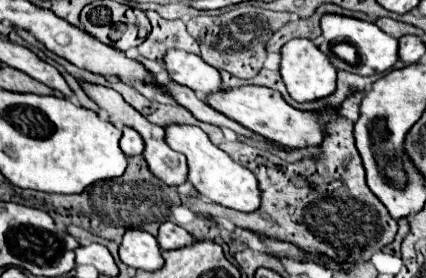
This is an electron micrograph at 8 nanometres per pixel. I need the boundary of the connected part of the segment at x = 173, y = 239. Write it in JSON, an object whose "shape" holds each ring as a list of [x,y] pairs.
{"shape":[[[164,222],[158,230],[156,240],[162,250],[176,250],[176,248],[184,248],[194,242],[194,238],[184,228],[176,226],[174,222]]]}

